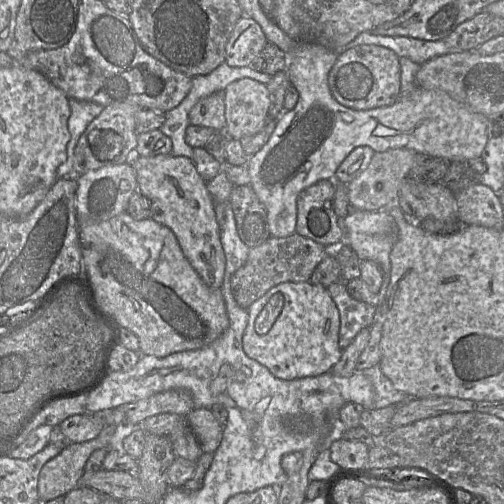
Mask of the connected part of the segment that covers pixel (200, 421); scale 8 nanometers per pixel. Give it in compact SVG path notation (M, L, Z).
M196 408L188 413L186 422L195 434L204 453L214 453L223 436L222 425L208 408Z

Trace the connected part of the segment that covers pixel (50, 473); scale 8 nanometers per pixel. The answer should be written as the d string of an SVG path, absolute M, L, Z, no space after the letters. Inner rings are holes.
M105 425L96 438L67 443L58 455L47 461L39 473L39 501L64 497L79 486L89 456L97 449L110 449L116 429L115 425Z

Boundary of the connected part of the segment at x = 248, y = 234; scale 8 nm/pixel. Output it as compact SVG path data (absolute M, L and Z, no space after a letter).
M250 185L234 186L229 198L240 239L254 248L269 237L267 211Z

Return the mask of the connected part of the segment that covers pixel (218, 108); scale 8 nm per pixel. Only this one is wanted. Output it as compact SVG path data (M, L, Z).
M216 92L200 99L189 112L192 125L209 127L216 132L225 132L225 101L224 93Z

